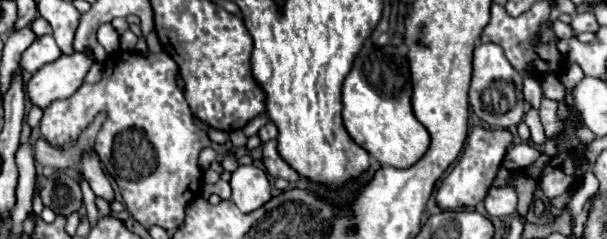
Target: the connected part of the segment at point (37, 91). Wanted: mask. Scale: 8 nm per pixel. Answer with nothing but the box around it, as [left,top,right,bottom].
[26,51,94,109]

